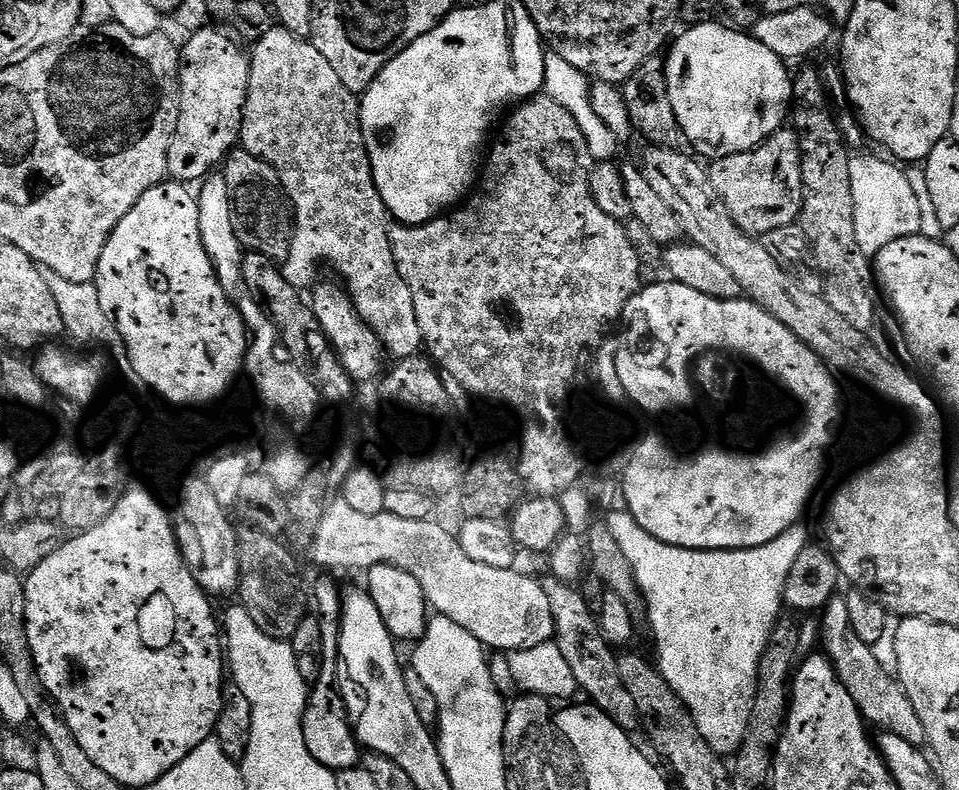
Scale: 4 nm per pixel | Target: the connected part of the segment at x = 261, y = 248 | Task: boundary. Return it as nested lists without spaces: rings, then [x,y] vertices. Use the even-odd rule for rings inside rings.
[[[240,146],[228,153],[222,175],[230,190],[234,230],[241,245],[277,262],[287,260],[294,235],[294,213],[274,166]]]

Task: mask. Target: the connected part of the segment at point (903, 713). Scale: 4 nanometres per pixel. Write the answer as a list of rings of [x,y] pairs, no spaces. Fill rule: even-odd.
[[[833,598],[822,609],[820,624],[823,655],[834,666],[842,686],[846,686],[850,698],[854,698],[865,721],[873,729],[880,728],[881,733],[898,734],[898,738],[906,738],[906,742],[917,746],[927,745],[926,730],[922,730],[922,722],[918,722],[918,714],[914,714],[910,698],[900,687],[899,679],[878,666],[878,658],[874,658],[872,645],[862,642],[862,638],[854,634],[854,626],[850,626],[850,613],[846,611],[843,598]]]

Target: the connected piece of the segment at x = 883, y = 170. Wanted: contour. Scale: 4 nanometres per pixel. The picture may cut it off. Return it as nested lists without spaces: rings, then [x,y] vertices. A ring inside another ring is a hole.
[[[856,154],[850,162],[850,186],[854,194],[854,234],[858,234],[862,250],[872,258],[888,244],[920,232],[920,207],[908,181],[907,171],[891,159],[883,159],[875,160],[872,156]]]

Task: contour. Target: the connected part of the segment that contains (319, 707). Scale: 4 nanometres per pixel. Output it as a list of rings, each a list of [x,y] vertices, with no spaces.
[[[325,655],[321,662],[321,674],[316,684],[311,685],[308,705],[304,711],[302,734],[306,750],[322,762],[322,766],[333,770],[354,768],[361,763],[362,749],[352,734],[352,725],[348,723],[348,713],[344,711],[344,697],[338,683],[338,660],[335,655]]]

